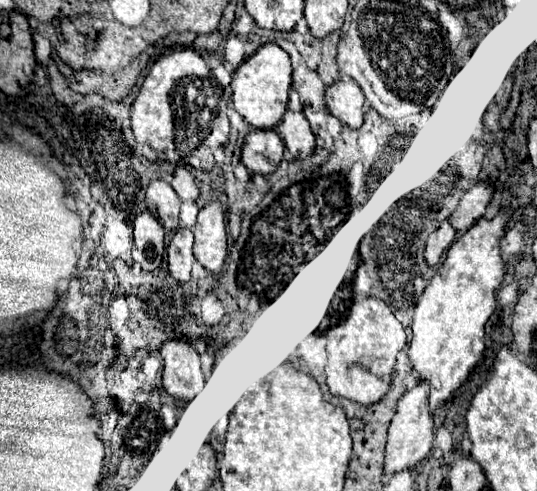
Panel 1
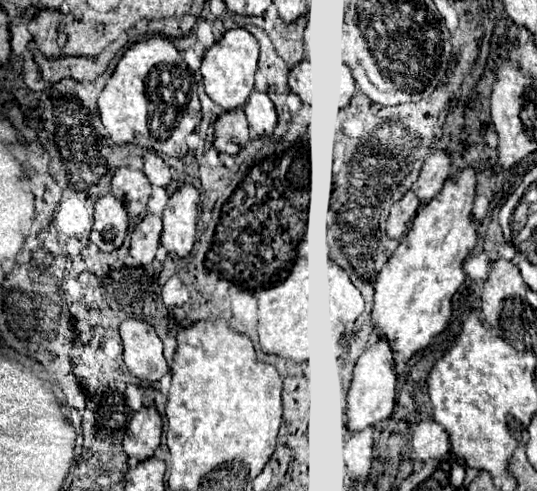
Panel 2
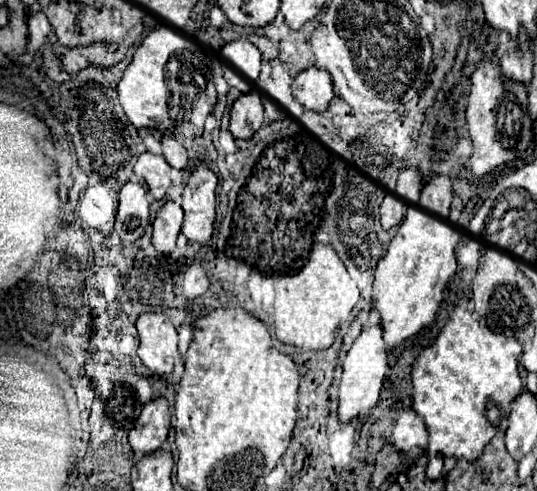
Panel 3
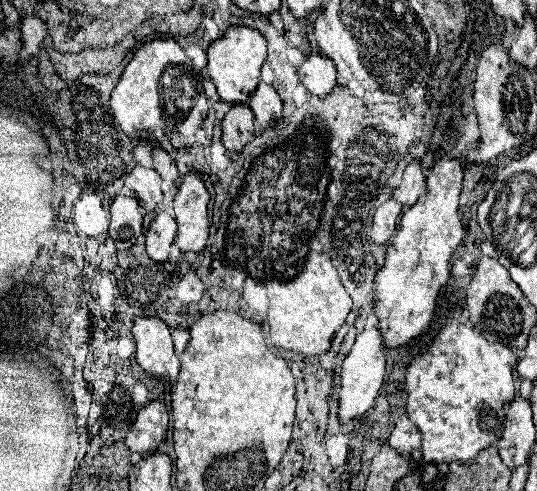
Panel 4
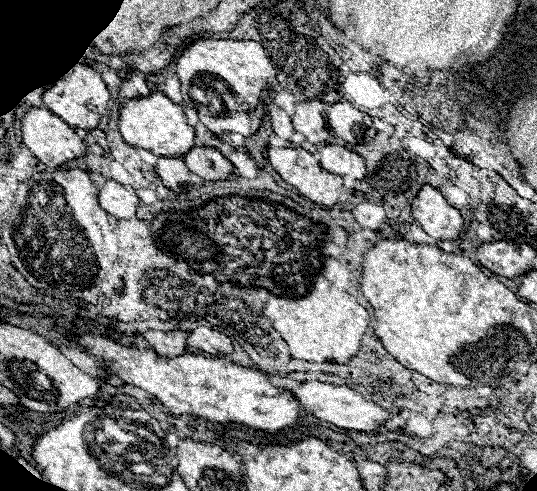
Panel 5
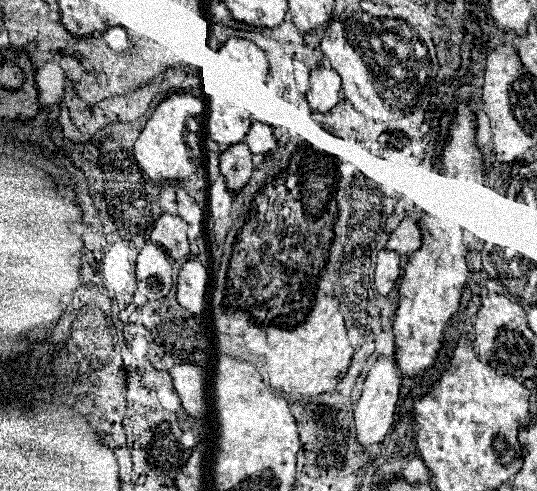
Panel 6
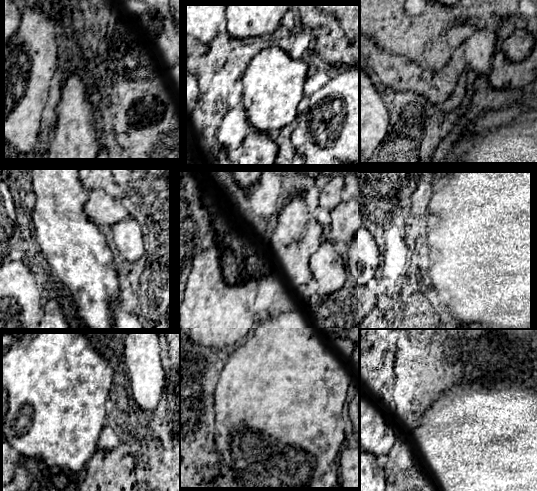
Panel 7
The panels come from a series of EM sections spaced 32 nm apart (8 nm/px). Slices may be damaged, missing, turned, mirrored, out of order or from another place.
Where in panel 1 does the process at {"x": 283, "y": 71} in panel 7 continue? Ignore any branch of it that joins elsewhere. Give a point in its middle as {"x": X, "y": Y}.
{"x": 261, "y": 84}

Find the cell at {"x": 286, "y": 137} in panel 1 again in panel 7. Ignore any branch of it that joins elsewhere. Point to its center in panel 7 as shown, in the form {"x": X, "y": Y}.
{"x": 231, "y": 133}

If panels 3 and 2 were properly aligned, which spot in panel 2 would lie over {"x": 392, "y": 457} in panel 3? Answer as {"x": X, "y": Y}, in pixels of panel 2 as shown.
{"x": 411, "y": 464}

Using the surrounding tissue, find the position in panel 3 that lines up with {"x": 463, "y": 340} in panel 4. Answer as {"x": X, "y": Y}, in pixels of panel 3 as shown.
{"x": 469, "y": 331}

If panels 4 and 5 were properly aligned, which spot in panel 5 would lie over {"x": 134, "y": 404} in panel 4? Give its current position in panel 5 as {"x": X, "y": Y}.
{"x": 498, "y": 234}

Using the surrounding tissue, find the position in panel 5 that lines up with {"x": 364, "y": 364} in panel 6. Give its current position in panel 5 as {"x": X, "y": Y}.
{"x": 303, "y": 371}

